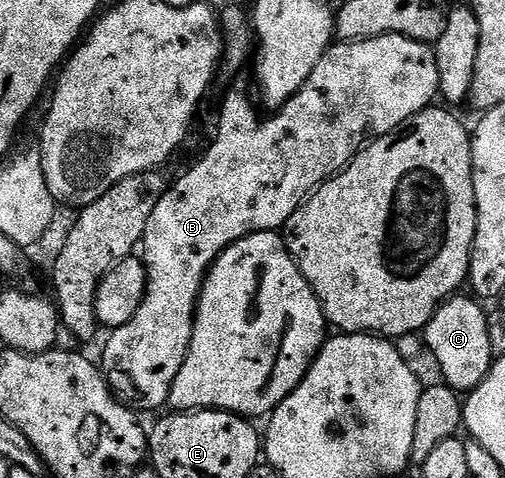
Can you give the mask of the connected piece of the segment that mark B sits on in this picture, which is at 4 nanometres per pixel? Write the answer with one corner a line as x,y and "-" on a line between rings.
391,33
385,37
375,37
365,41
345,41
333,44
322,55
318,67
306,79
306,83
294,94
287,103
280,109
271,114
269,121
260,122
260,117
256,114
256,109
252,106
252,101
248,98
248,93
244,89
232,89
224,97
224,102
220,105
220,118
216,121
216,138
208,145
208,150
181,175
177,181
173,180
168,186
168,190
158,199
158,207
150,215
150,223
146,223
144,240
142,242
142,260
145,264
144,270
148,276
148,283
144,286
144,292
135,306
132,318
123,322
111,330
108,342
104,345
104,361
102,360
102,372
109,389
116,394
119,400
133,410
140,409
160,409
168,405
168,396
176,382
178,371
182,371
182,363
188,354
188,348
192,342
192,328
196,322
196,306
200,300
200,289
204,286
204,278
207,277
209,269
216,262
221,253
225,253
234,243
238,243
243,237
248,237
251,233
275,233
283,230
285,223
298,211
298,207
303,201
311,197
312,192
319,185
323,185
329,177
335,177
341,169
344,169
352,162
353,157
367,146
368,142
378,138
386,137
390,133
395,133
401,127
408,124
408,120
414,115
418,115
424,109
437,100
440,92
438,67
436,66
436,54
423,41
406,39
397,33

